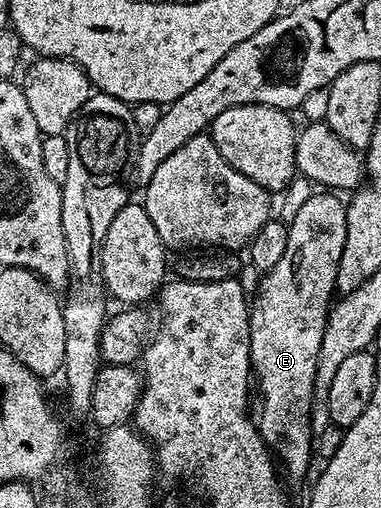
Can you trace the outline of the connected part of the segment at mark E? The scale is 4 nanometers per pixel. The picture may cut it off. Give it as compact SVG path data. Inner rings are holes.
M317 191L317 193L316 193L316 192L314 192L314 193L313 193L313 194L312 194L312 195L311 195L311 196L310 196L310 197L309 197L309 198L308 198L308 199L307 199L307 203L303 203L303 207L299 207L299 215L295 215L295 219L294 219L294 220L293 220L293 221L290 221L290 222L288 222L288 227L289 227L289 234L288 234L288 235L287 235L287 251L283 251L283 259L279 259L279 263L275 263L275 267L271 267L271 271L270 271L270 272L269 272L269 273L266 273L266 274L264 274L264 276L262 276L262 277L261 277L261 278L260 278L260 285L259 285L259 287L258 287L258 289L257 289L257 293L256 293L256 294L254 294L254 296L253 296L253 297L252 297L252 298L251 298L251 304L250 304L250 306L249 306L249 364L250 364L250 366L251 366L251 369L252 369L252 372L253 372L253 373L254 373L254 374L255 374L255 385L256 385L256 388L257 388L257 385L258 385L258 387L259 387L259 388L261 388L261 421L260 421L260 417L259 417L259 428L260 428L260 431L261 431L261 437L262 437L262 438L264 438L264 440L265 440L265 441L266 441L266 444L268 444L268 446L269 446L269 448L270 448L270 450L272 450L272 452L273 452L273 453L274 453L274 454L275 454L275 457L276 457L276 460L277 460L277 461L278 461L278 462L279 462L279 465L280 465L280 468L281 468L281 469L282 469L282 470L283 470L283 473L284 473L284 469L283 469L283 468L285 468L285 473L286 473L286 475L287 475L287 476L289 476L289 477L290 477L290 479L291 479L291 480L293 480L293 481L301 481L301 480L302 480L302 481L303 481L303 482L304 482L304 481L305 481L305 480L306 480L306 478L308 478L308 476L309 476L309 467L310 467L310 465L312 465L312 464L314 464L314 461L315 461L315 438L314 438L314 436L313 436L313 432L312 432L312 431L311 431L311 430L310 430L310 429L309 429L309 412L310 412L310 411L311 411L311 403L312 403L312 402L313 402L313 388L314 388L314 387L315 387L315 371L316 371L316 370L317 370L317 364L318 364L318 363L319 363L319 359L320 359L320 358L321 358L321 348L322 348L322 347L323 347L323 331L324 331L324 330L325 330L325 321L326 321L326 320L327 320L327 319L328 319L328 318L329 318L329 311L330 311L330 308L331 308L331 306L332 306L332 305L333 305L333 304L334 304L334 301L335 301L335 290L336 290L336 288L337 288L337 272L338 272L338 271L339 271L339 259L340 259L340 258L341 258L341 256L342 256L342 255L343 255L343 243L344 243L344 242L345 242L345 240L346 240L346 239L347 239L347 211L346 211L346 210L345 210L345 207L346 207L346 202L345 202L345 201L344 201L344 200L342 200L342 201L340 201L340 199L339 199L339 198L337 198L337 197L340 197L340 196L338 196L338 194L337 194L337 193L336 193L336 192L333 192L333 191Z

